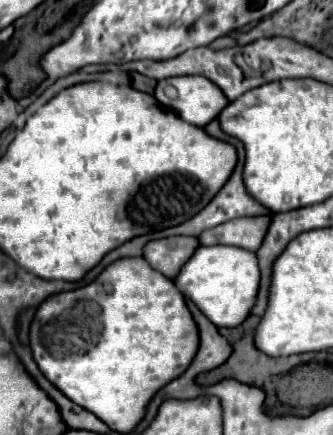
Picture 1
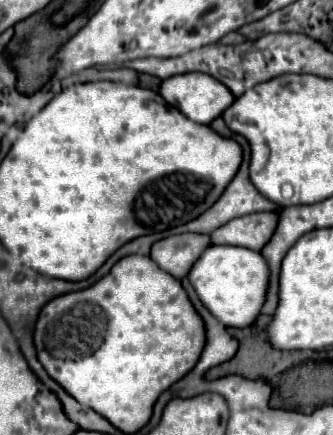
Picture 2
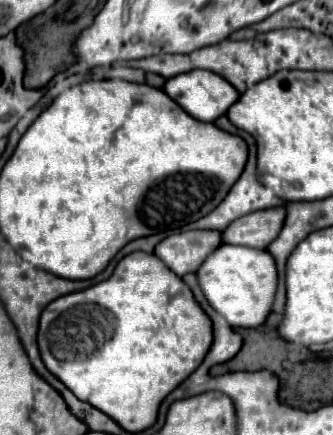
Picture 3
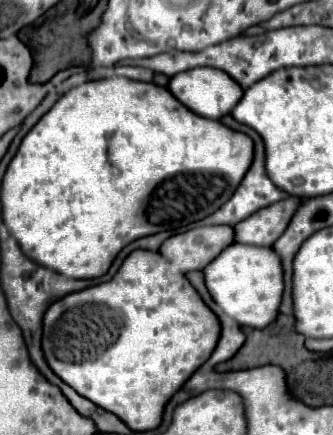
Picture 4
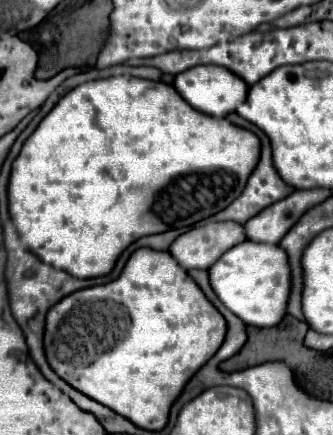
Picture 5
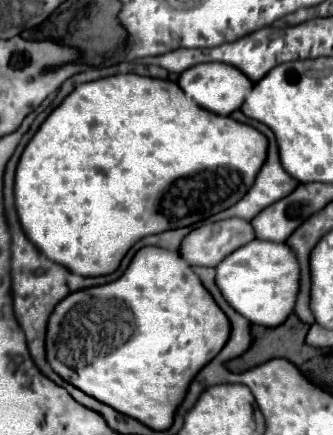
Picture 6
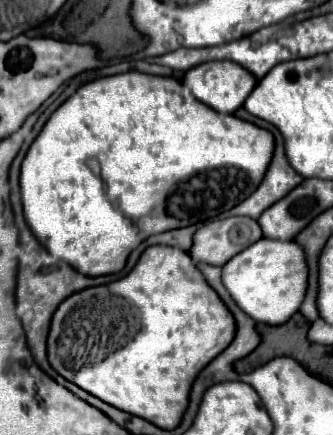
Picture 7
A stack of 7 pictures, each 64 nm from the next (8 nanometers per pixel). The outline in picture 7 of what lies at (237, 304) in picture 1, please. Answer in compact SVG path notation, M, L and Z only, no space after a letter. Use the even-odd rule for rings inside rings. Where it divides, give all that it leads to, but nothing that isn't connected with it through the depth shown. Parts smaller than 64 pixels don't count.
M262 238L224 264L224 286L238 306L256 322L284 324L298 312L308 290L308 264L304 250L294 240Z

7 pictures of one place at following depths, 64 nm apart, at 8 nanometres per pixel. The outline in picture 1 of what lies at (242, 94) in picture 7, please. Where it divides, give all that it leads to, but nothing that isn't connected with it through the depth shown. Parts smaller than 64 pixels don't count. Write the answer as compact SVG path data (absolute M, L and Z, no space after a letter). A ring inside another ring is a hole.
M176 76L160 80L154 96L162 106L174 110L178 116L194 126L206 126L222 112L224 106L228 106L228 100L224 100L224 92L220 92L216 84L204 80L202 76ZM166 86L174 86L178 96L168 98L164 92Z

